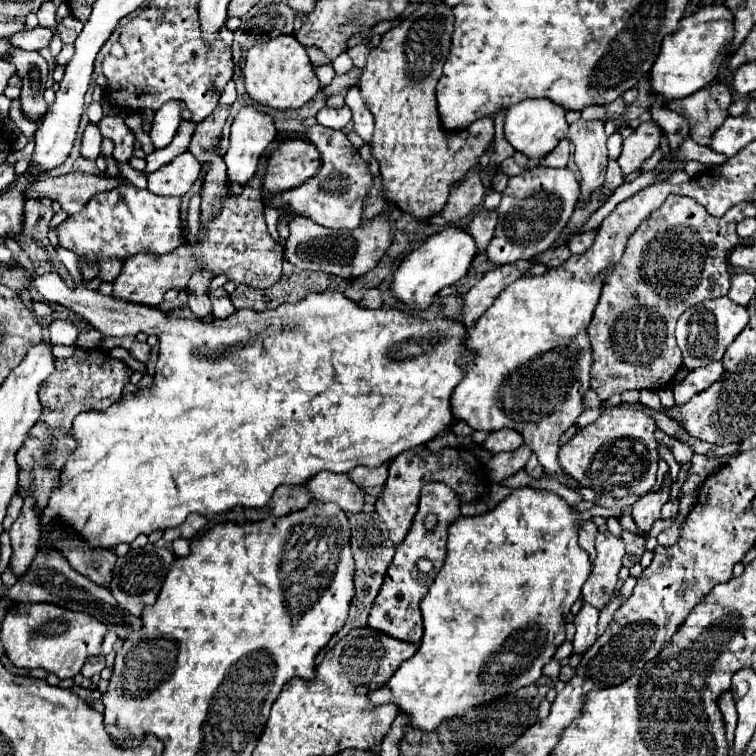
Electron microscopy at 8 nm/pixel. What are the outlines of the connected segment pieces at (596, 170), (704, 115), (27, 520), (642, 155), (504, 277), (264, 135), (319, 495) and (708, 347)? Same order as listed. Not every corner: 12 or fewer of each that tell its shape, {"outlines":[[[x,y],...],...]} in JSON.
{"outlines":[[[577,120],[567,138],[581,172],[579,204],[605,182],[603,122]],[[713,84],[671,102],[693,126],[697,144],[711,144],[725,122],[731,92]],[[25,496],[19,518],[9,528],[17,578],[37,554],[41,524],[33,496]],[[641,122],[623,140],[623,176],[635,172],[661,144],[661,128]],[[517,260],[489,270],[463,300],[461,322],[471,328],[499,292],[533,264]],[[245,106],[225,154],[231,194],[241,194],[277,136],[273,120]],[[321,472],[309,480],[317,502],[361,512],[365,490],[349,474]],[[727,296],[685,310],[675,328],[687,370],[721,360],[749,322]]]}

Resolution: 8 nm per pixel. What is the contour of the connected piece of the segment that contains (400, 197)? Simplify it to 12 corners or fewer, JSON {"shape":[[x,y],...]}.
{"shape":[[421,4],[359,78],[385,202],[423,222],[493,140],[445,132],[453,8]]}

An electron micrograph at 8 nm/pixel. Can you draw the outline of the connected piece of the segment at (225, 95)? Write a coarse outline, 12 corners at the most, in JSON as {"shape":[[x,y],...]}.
{"shape":[[230,80],[221,93],[218,106],[231,106],[237,98],[236,86]]}

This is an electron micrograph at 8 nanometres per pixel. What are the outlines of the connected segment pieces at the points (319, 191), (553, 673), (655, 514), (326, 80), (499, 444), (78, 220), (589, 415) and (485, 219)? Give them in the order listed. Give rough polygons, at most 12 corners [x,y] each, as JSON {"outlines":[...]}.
{"outlines":[[[311,126],[321,154],[305,184],[269,196],[287,208],[277,232],[303,216],[353,230],[373,184],[367,164],[341,130]],[[553,658],[545,664],[541,680],[535,684],[555,684],[561,664]],[[671,482],[633,504],[637,534],[647,536],[669,500]],[[313,62],[313,72],[323,88],[335,77],[331,63],[323,65]],[[509,428],[491,432],[481,446],[485,450],[513,452],[523,436]],[[125,182],[57,228],[89,260],[163,256],[183,242],[177,196]],[[605,405],[584,410],[575,425],[583,428],[599,417]],[[481,210],[467,224],[477,254],[485,252],[497,224],[495,210]]]}

